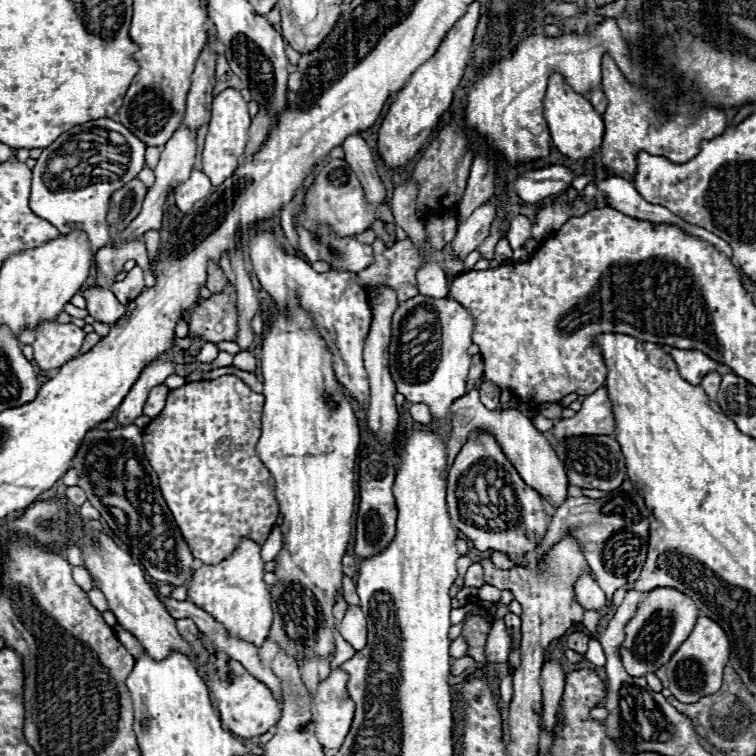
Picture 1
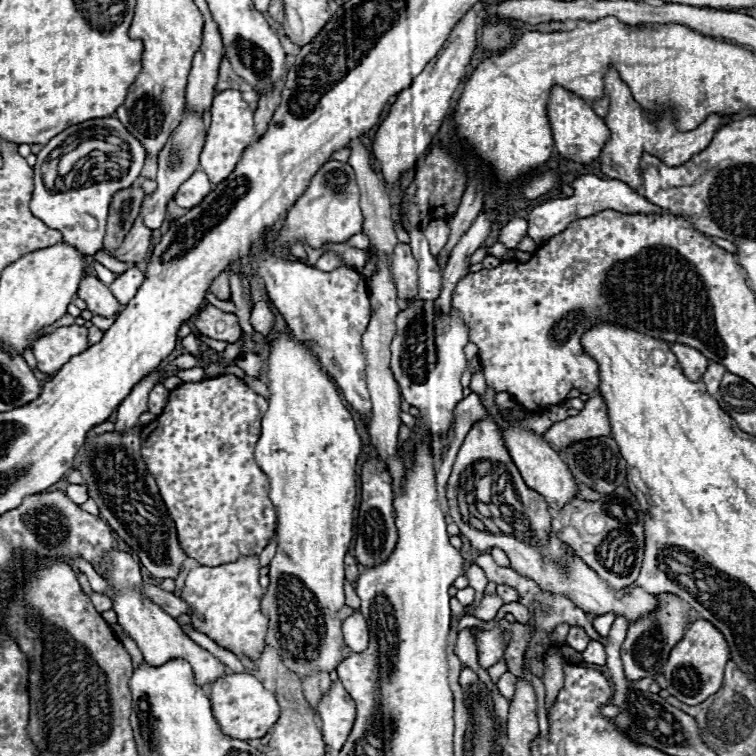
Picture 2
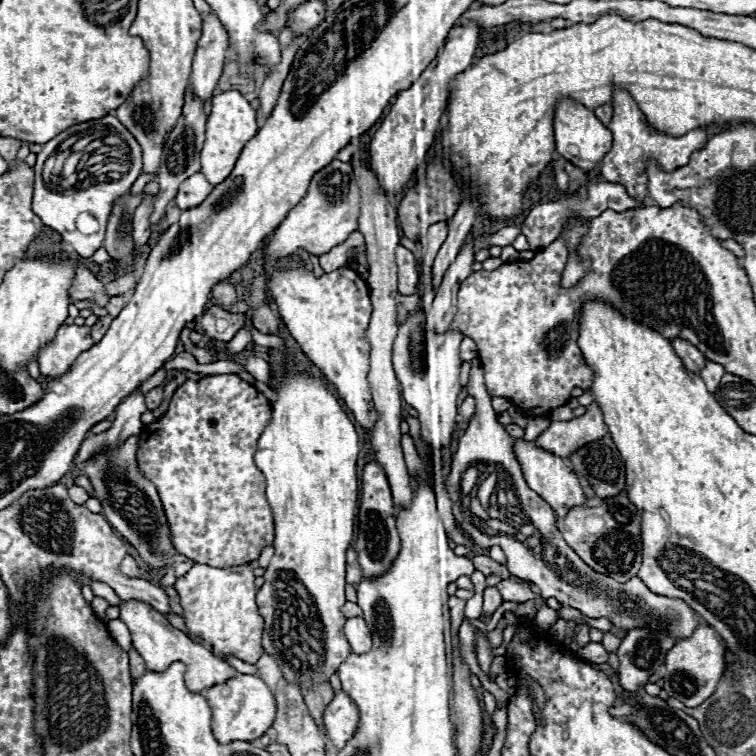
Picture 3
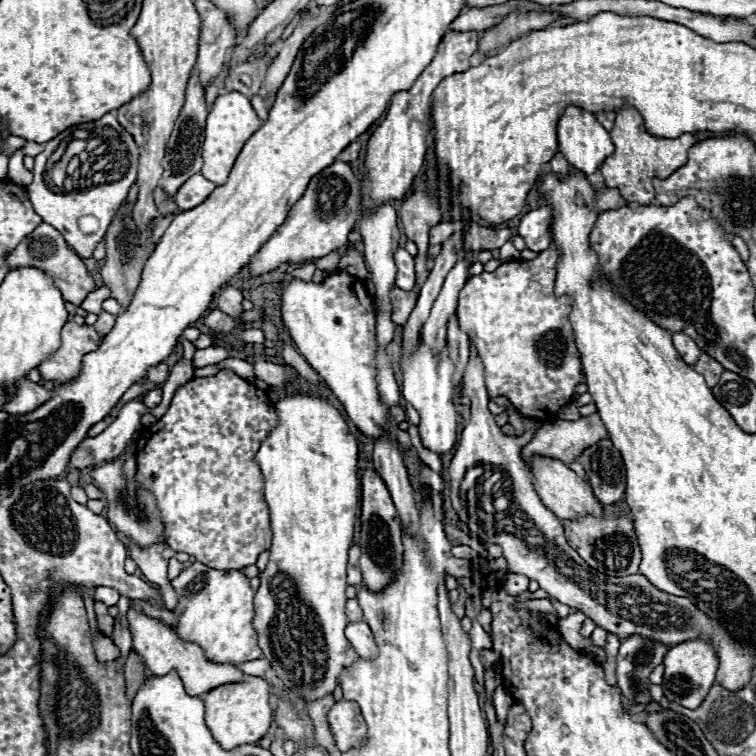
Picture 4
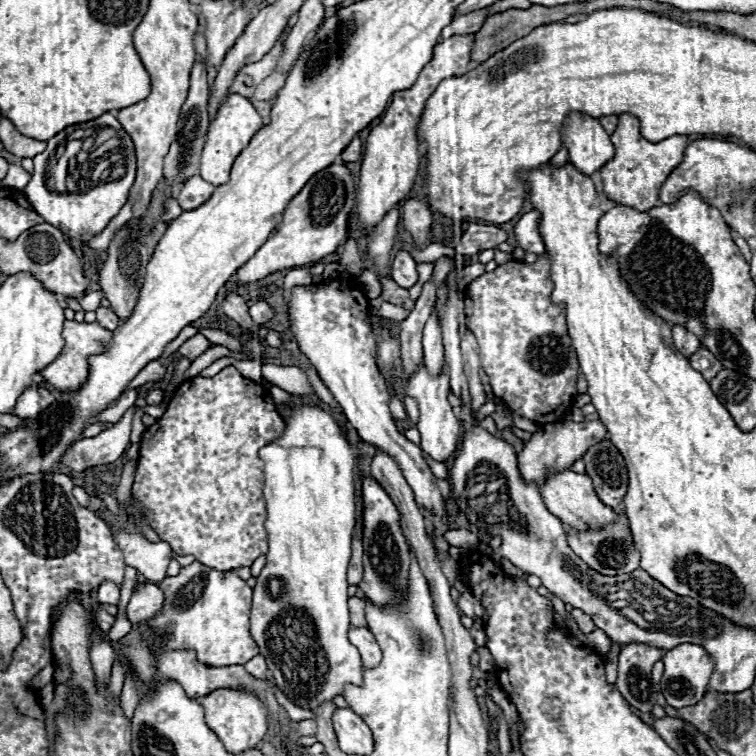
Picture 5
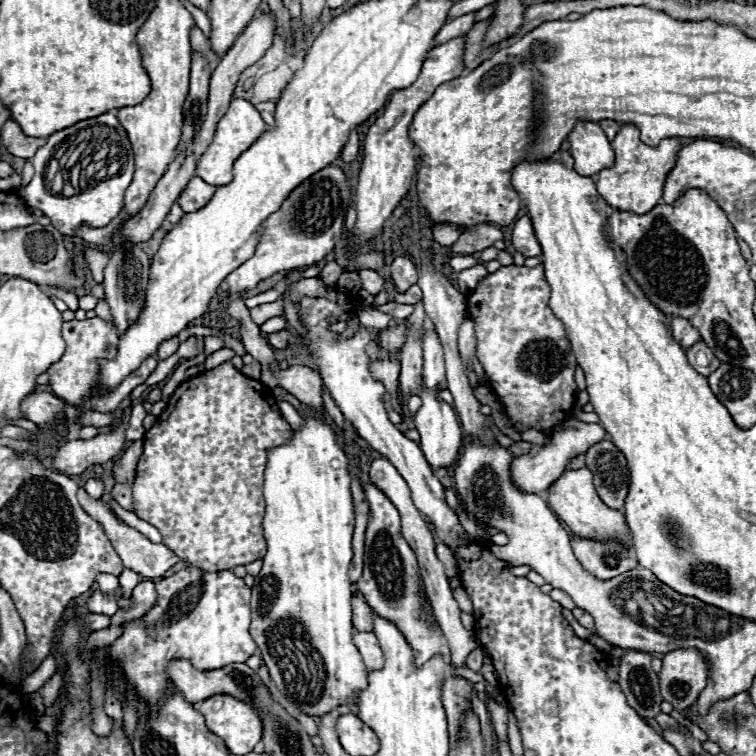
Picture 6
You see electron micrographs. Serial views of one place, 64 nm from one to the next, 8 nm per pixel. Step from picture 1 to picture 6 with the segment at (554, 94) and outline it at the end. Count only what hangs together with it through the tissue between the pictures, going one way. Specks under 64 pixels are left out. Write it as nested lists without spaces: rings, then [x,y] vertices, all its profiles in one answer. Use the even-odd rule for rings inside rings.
[[[578,120],[568,134],[568,144],[574,158],[574,170],[582,176],[598,174],[614,162],[614,150],[598,122]]]

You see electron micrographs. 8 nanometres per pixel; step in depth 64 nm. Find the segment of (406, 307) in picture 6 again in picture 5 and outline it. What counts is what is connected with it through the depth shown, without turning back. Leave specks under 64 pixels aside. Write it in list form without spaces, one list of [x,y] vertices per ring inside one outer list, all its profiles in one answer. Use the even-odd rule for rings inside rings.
[[[374,298],[370,300],[370,310],[382,318],[388,318],[388,320],[394,320],[394,322],[402,322],[410,312],[406,312],[404,308],[396,306],[396,304],[390,304],[382,298]]]

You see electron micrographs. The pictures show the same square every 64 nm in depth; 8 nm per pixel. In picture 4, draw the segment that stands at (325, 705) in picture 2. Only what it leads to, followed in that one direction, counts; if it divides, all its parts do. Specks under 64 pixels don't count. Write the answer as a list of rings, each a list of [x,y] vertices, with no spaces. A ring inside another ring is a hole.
[[[344,698],[336,702],[328,712],[328,724],[340,752],[360,746],[366,738],[364,718],[360,716],[360,710],[356,710],[356,702]]]

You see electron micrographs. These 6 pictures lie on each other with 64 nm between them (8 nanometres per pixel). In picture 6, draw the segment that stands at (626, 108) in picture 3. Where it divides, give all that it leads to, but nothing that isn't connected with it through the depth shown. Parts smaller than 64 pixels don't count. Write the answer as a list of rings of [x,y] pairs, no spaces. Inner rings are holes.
[[[622,124],[616,138],[612,140],[612,148],[616,152],[616,160],[612,168],[600,170],[600,178],[596,182],[598,192],[612,208],[646,214],[658,206],[658,200],[662,198],[666,176],[676,164],[676,154],[682,150],[680,138],[666,138],[658,146],[648,146],[640,140],[640,132],[634,124]]]

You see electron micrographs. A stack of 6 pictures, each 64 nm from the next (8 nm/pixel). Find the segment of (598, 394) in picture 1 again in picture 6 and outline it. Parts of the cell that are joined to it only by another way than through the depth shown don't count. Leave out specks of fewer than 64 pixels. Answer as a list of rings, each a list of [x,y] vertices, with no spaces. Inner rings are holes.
[[[568,418],[560,426],[556,426],[556,430],[552,430],[552,434],[546,434],[546,438],[548,438],[546,446],[532,444],[528,454],[516,456],[512,462],[512,478],[514,478],[516,486],[524,492],[532,492],[532,494],[546,492],[550,488],[550,484],[566,470],[566,466],[572,458],[576,458],[578,454],[584,454],[588,450],[588,446],[592,446],[592,442],[600,442],[600,438],[606,438],[606,430],[600,424],[588,424],[588,422]]]

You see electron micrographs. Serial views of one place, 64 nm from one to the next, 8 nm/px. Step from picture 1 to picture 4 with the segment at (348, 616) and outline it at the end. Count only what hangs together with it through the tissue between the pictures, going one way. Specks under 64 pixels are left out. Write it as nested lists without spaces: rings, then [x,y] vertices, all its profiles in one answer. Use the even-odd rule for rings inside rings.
[[[348,622],[346,638],[350,640],[350,644],[354,646],[360,658],[376,658],[378,648],[366,622]]]

